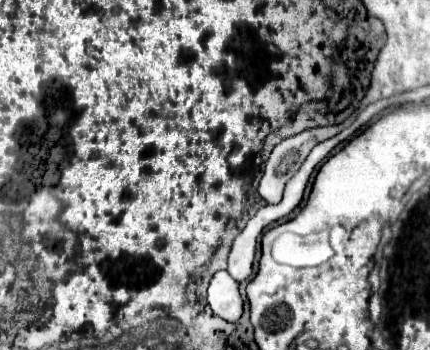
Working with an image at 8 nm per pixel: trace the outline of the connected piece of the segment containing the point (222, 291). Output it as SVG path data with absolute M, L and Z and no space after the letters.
M218 271L212 277L208 287L208 305L226 321L238 321L242 317L242 297L238 293L238 283L228 271Z

